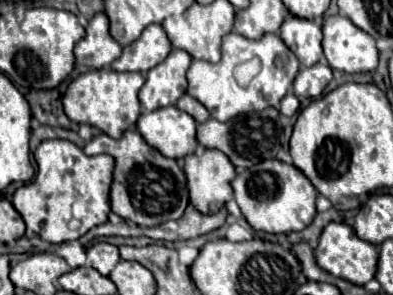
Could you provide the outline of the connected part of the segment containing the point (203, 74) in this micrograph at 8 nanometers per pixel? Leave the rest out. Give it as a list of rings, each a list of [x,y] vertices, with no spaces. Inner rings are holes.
[[[229,33],[223,37],[223,57],[219,63],[207,63],[207,61],[193,61],[187,71],[189,89],[187,93],[193,95],[199,103],[207,107],[213,119],[217,121],[229,121],[241,113],[261,111],[267,107],[279,107],[279,101],[289,91],[295,75],[299,71],[299,61],[295,53],[281,41],[279,35],[265,35],[259,41],[251,41],[241,37],[239,33]],[[257,57],[261,61],[261,71],[251,79],[249,85],[241,87],[235,77],[235,67],[243,63],[245,59]]]

